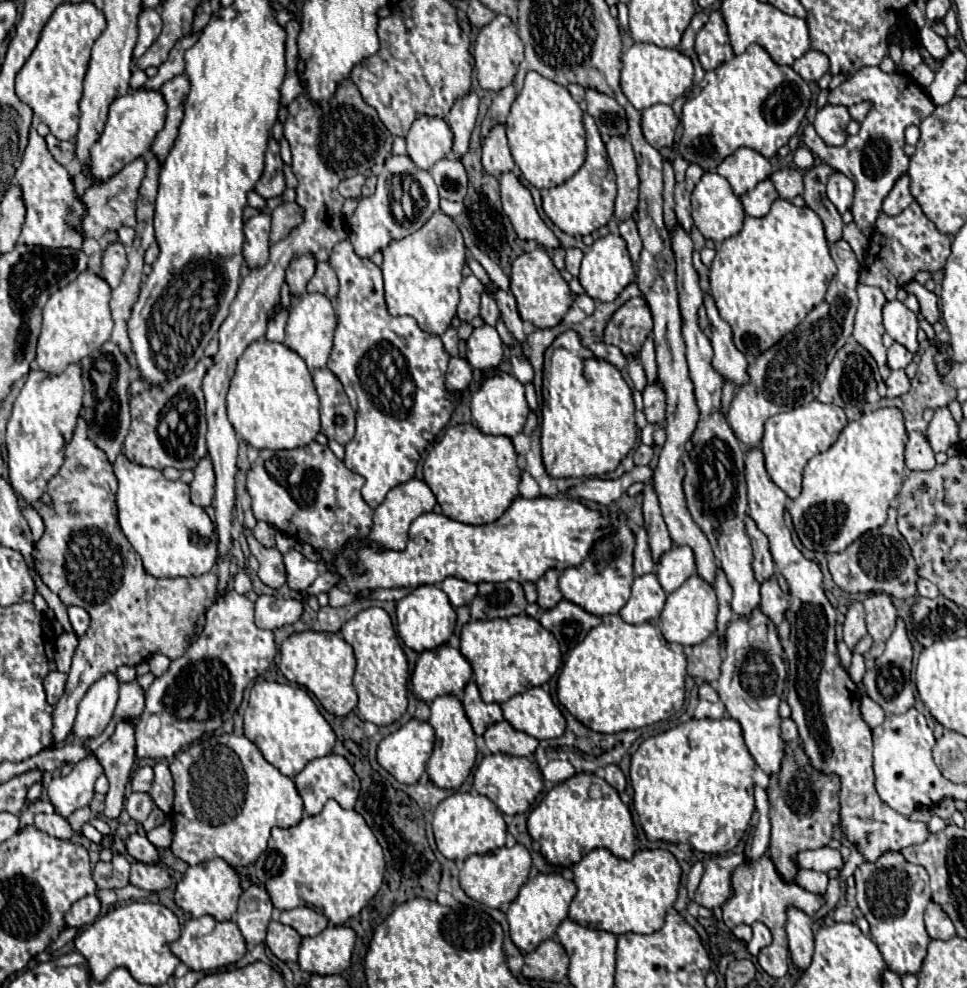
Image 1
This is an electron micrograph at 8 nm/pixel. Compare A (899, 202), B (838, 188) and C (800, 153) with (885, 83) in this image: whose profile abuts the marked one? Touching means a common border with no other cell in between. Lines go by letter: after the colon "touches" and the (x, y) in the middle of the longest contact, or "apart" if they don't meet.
A: touches (890, 191)
B: touches (853, 186)
C: touches (808, 148)

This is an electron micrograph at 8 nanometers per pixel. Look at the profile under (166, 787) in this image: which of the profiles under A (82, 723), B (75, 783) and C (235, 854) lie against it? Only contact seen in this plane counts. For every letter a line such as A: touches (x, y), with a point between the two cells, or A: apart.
A: apart
B: apart
C: touches (173, 787)

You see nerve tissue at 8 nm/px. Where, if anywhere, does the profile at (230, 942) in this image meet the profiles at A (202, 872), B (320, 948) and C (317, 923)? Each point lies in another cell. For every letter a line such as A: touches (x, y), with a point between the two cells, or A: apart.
A: touches (212, 917)
B: apart
C: apart

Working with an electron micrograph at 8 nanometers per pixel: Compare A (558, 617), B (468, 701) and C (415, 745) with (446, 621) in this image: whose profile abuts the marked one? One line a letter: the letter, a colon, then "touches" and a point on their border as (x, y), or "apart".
A: apart
B: apart
C: apart

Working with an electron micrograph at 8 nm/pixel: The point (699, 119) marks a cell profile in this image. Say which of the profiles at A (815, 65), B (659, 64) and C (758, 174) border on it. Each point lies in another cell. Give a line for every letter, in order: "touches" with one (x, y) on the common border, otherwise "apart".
A: touches (798, 74)
B: touches (687, 91)
C: touches (741, 147)

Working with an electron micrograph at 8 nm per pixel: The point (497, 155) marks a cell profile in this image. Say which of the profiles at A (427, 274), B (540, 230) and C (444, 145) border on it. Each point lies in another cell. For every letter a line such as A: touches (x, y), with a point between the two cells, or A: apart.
A: apart
B: touches (505, 173)
C: apart

